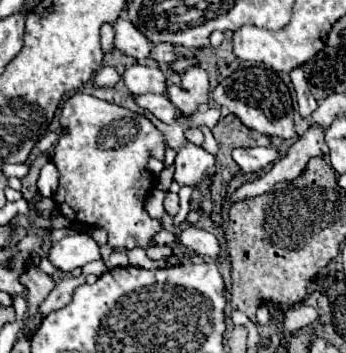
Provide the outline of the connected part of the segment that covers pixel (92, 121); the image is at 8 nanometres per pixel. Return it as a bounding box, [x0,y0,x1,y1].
[51,93,165,249]

